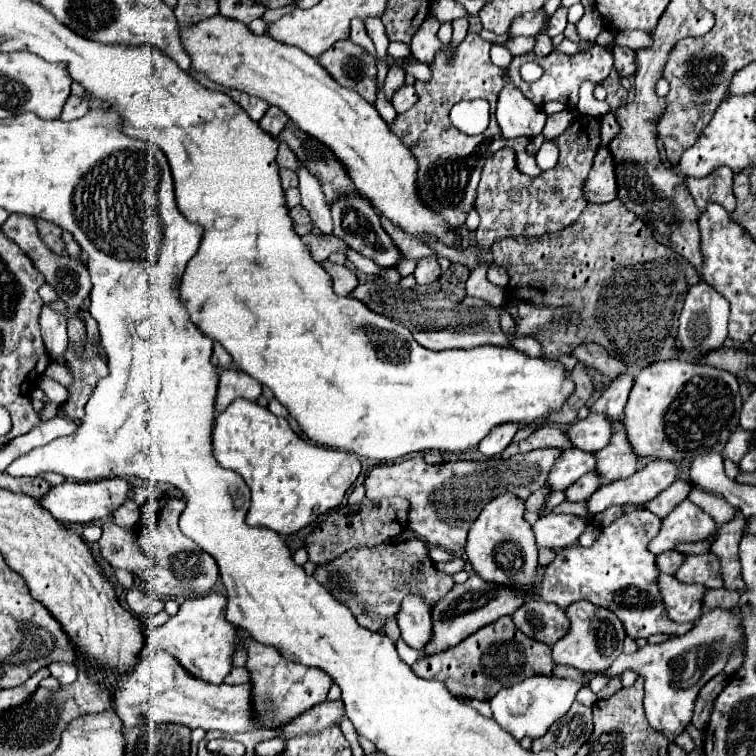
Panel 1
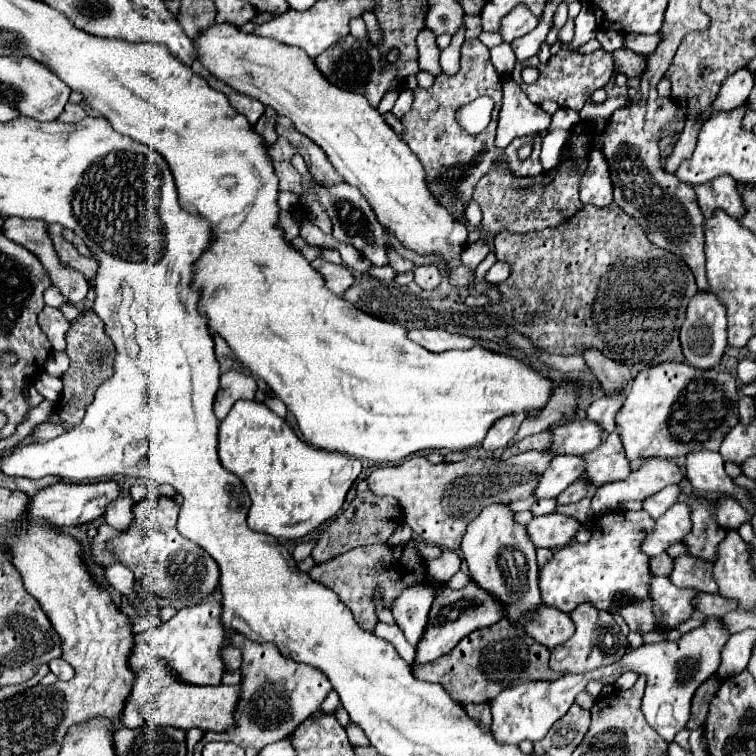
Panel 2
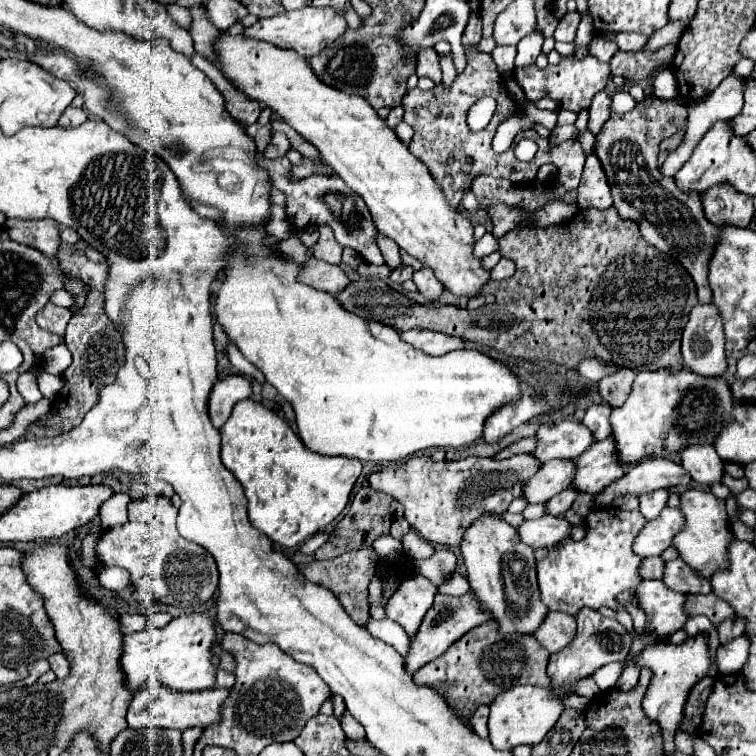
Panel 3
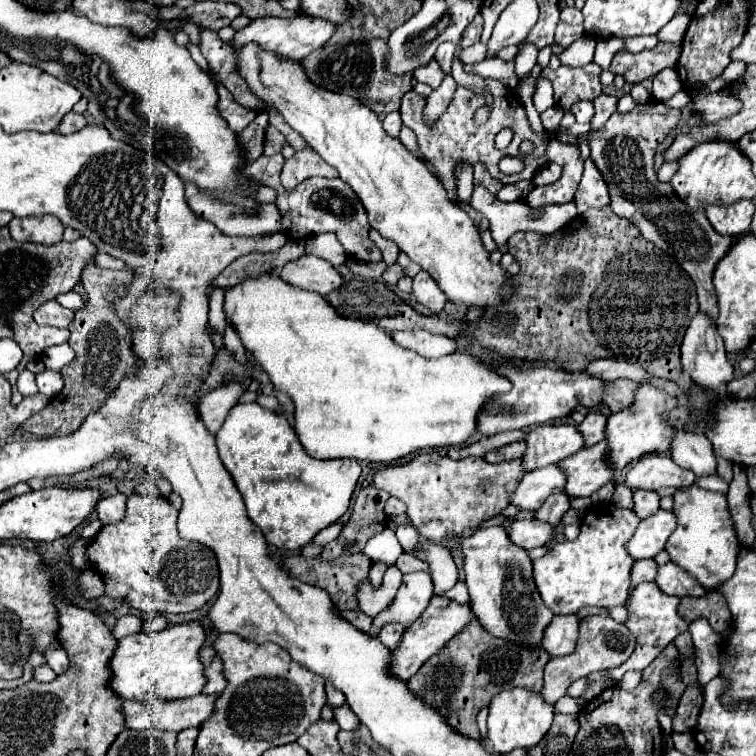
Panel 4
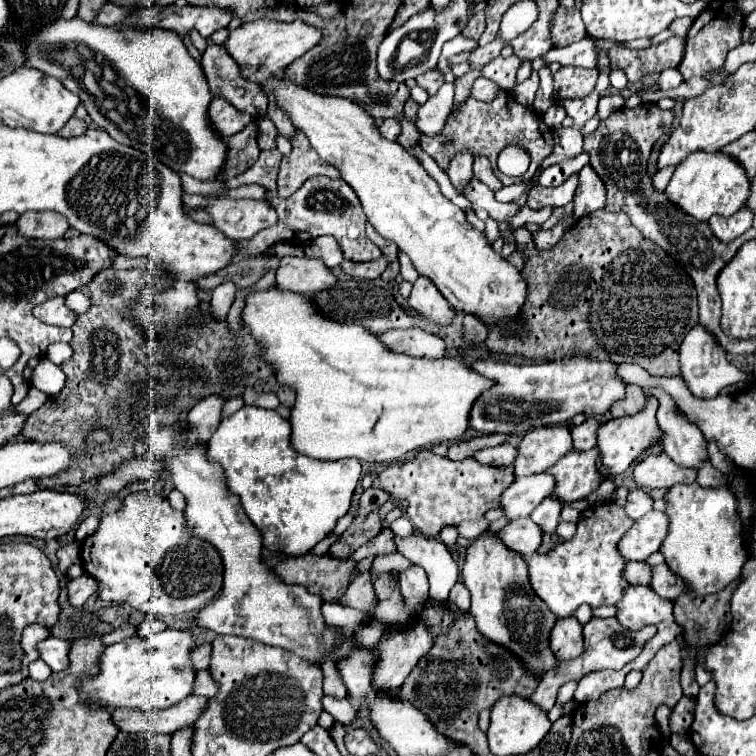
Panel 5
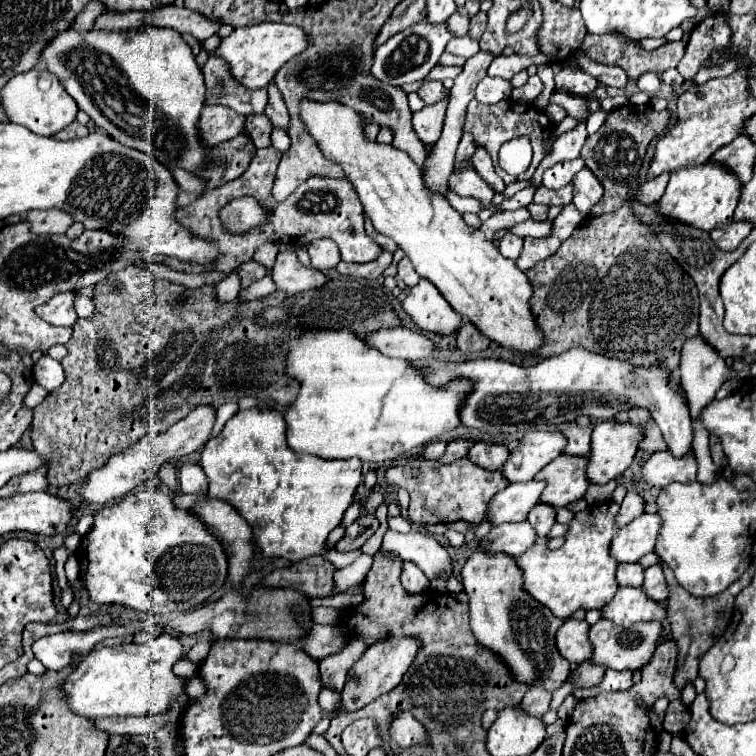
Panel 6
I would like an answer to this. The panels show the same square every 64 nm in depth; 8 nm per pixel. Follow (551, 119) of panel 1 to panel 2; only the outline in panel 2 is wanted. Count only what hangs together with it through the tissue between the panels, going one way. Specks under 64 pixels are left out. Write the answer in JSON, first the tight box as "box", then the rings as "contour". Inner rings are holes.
{"box":[550,108,581,130],"contour":[[[560,108],[560,110],[558,110],[554,116],[552,116],[550,129],[554,130],[554,128],[561,128],[564,130],[569,130],[580,120],[581,118],[579,112],[568,108]]]}

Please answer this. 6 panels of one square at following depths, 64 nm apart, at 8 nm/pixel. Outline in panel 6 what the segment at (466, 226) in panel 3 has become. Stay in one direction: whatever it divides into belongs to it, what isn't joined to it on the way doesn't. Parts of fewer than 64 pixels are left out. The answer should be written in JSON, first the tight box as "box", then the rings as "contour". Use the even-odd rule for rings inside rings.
{"box":[298,98,542,354],"contour":[[[304,98],[300,100],[298,108],[300,108],[300,120],[310,132],[310,136],[316,140],[316,146],[320,148],[320,152],[328,160],[342,166],[346,178],[350,180],[350,184],[354,186],[356,194],[362,200],[364,214],[372,220],[376,232],[392,238],[398,244],[398,248],[402,248],[404,254],[410,258],[416,272],[422,278],[428,278],[460,316],[468,318],[482,334],[486,334],[490,340],[498,342],[504,348],[516,348],[522,354],[528,354],[534,348],[540,348],[542,336],[528,308],[532,286],[526,274],[520,268],[516,268],[514,260],[504,258],[498,252],[498,248],[482,234],[482,230],[466,226],[466,222],[462,220],[462,214],[454,210],[446,198],[436,196],[424,184],[424,170],[406,152],[400,152],[398,148],[392,148],[390,144],[368,140],[364,136],[364,128],[366,128],[364,116],[360,116],[360,112],[356,112],[354,108],[348,108],[346,104],[316,102],[316,100]]]}

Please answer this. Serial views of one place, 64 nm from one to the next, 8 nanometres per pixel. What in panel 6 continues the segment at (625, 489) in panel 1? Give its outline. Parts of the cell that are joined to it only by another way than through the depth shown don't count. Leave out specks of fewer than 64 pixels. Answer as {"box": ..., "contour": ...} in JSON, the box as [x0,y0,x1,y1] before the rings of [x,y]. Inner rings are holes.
{"box":[640,452,696,488],"contour":[[[654,452],[640,468],[642,478],[646,484],[654,488],[664,488],[672,482],[690,484],[696,480],[696,458],[674,458],[670,452]]]}

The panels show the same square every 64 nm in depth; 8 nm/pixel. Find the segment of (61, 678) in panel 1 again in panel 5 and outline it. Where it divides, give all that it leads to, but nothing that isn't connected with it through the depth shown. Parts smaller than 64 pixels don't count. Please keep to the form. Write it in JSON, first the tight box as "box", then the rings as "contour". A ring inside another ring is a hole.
{"box":[38,636,70,672],"contour":[[[48,636],[46,640],[42,640],[38,644],[38,652],[40,658],[54,670],[54,672],[62,672],[68,668],[68,648],[70,642],[68,640],[60,640],[54,636]]]}

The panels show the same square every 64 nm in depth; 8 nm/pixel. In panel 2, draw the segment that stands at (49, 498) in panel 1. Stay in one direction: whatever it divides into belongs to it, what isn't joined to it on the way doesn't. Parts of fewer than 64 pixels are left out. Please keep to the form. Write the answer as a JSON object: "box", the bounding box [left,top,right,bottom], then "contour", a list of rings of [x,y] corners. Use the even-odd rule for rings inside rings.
{"box":[28,480,120,528],"contour":[[[110,480],[110,482],[94,482],[94,484],[68,484],[68,482],[58,482],[52,484],[48,488],[44,488],[42,492],[38,492],[30,504],[28,504],[28,516],[34,522],[44,522],[48,520],[52,526],[62,528],[62,526],[78,526],[78,524],[86,524],[92,522],[100,516],[104,516],[106,506],[110,502],[114,502],[120,496],[120,486]]]}

